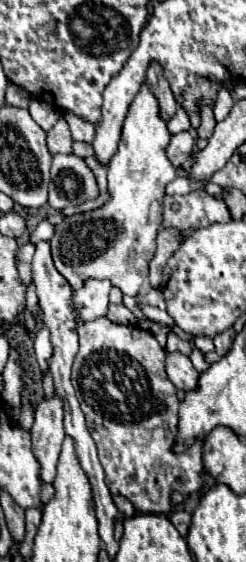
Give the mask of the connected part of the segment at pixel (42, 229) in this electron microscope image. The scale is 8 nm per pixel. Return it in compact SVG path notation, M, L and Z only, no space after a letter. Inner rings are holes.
M46 220L39 223L35 231L29 236L29 242L36 245L39 241L50 240L53 237L55 226Z

